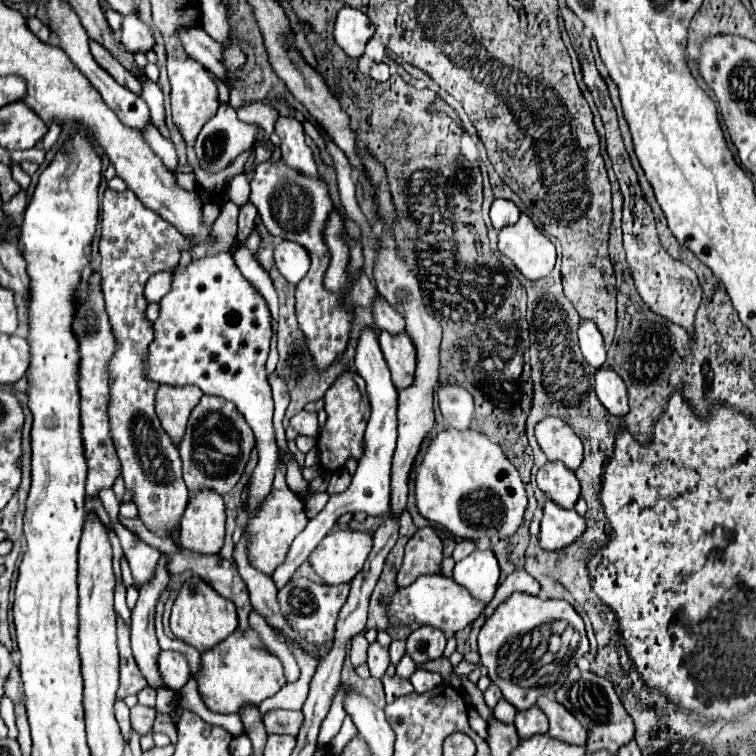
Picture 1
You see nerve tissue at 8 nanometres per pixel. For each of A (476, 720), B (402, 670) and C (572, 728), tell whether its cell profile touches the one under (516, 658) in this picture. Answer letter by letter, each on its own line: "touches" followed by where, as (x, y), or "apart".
A: apart
B: apart
C: touches (543, 695)

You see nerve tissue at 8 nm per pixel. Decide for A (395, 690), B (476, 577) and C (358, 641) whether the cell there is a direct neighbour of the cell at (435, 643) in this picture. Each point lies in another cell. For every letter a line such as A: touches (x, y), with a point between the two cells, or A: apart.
A: apart
B: apart
C: apart

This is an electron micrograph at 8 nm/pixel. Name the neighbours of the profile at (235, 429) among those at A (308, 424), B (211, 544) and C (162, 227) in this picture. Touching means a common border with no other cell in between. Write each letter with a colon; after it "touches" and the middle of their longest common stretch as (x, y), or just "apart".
A: apart
B: touches (208, 490)
C: touches (181, 473)

